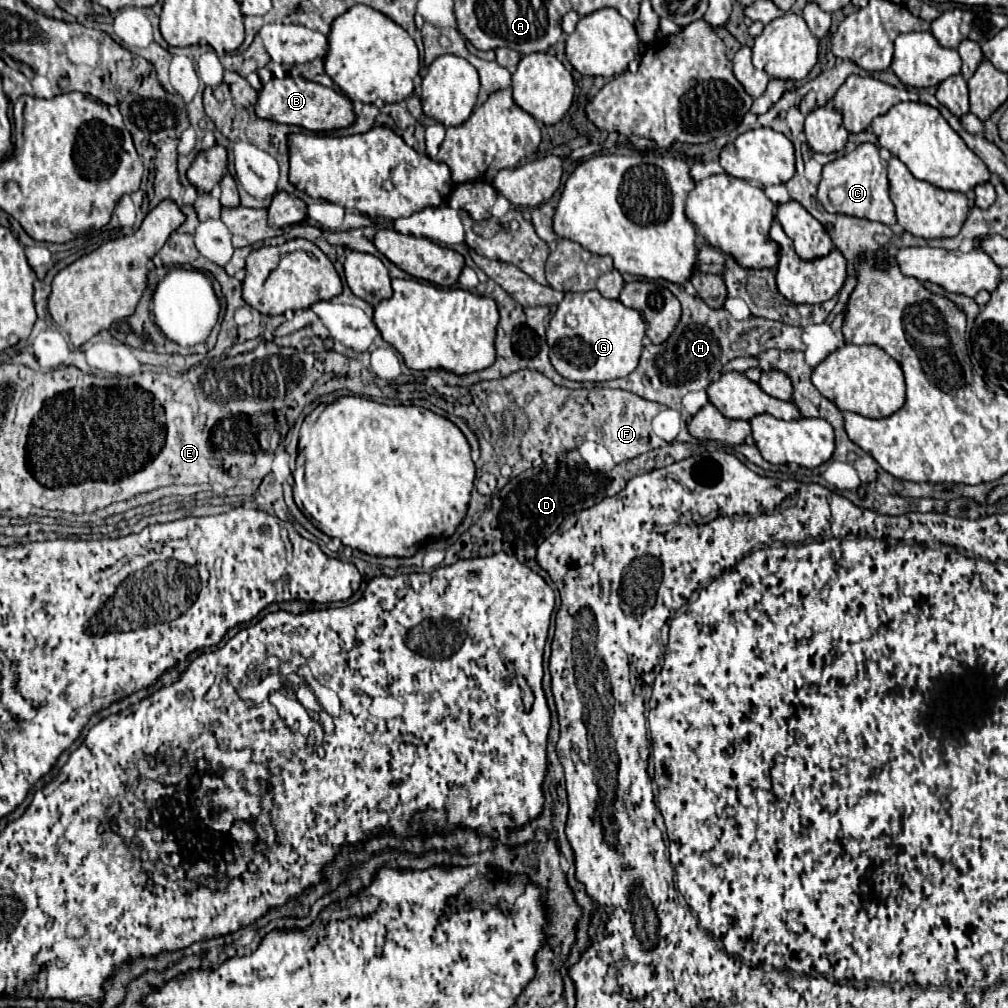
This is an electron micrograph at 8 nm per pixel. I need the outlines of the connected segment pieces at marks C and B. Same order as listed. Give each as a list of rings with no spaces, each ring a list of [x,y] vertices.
[[[863,143],[851,153],[823,165],[821,183],[817,187],[817,199],[829,213],[843,213],[853,217],[863,217],[869,221],[879,221],[885,225],[895,225],[895,207],[889,199],[889,179],[887,161],[881,159],[877,145]]]
[[[291,75],[283,79],[273,77],[261,87],[257,103],[255,103],[255,113],[261,119],[299,125],[307,131],[341,129],[341,127],[349,127],[355,121],[355,111],[351,107],[351,101],[343,93],[323,87],[315,81],[307,81],[303,77],[291,77]]]

